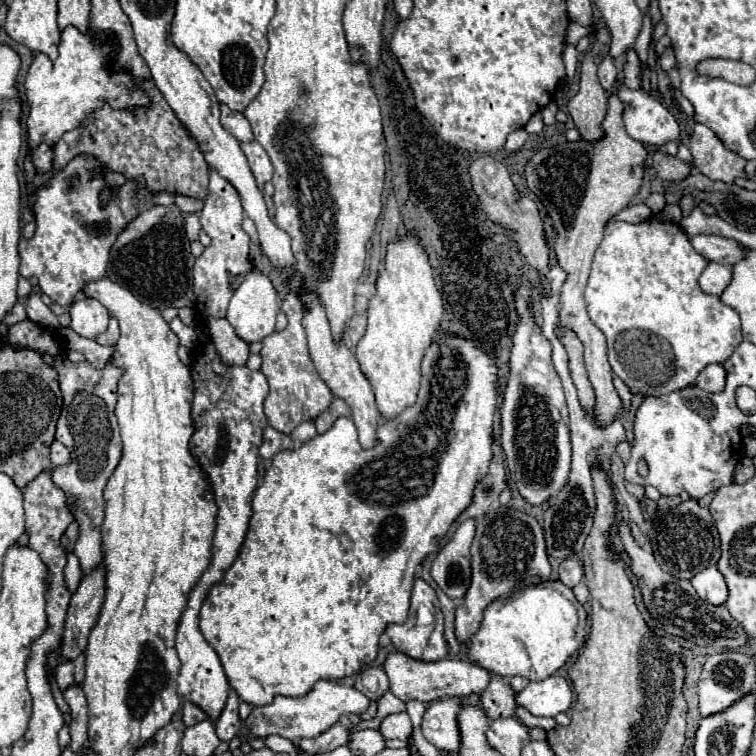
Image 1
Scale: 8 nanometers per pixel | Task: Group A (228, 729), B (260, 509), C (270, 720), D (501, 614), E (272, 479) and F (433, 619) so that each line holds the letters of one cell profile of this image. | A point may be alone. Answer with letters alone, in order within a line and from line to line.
A
B E
C
D
F

